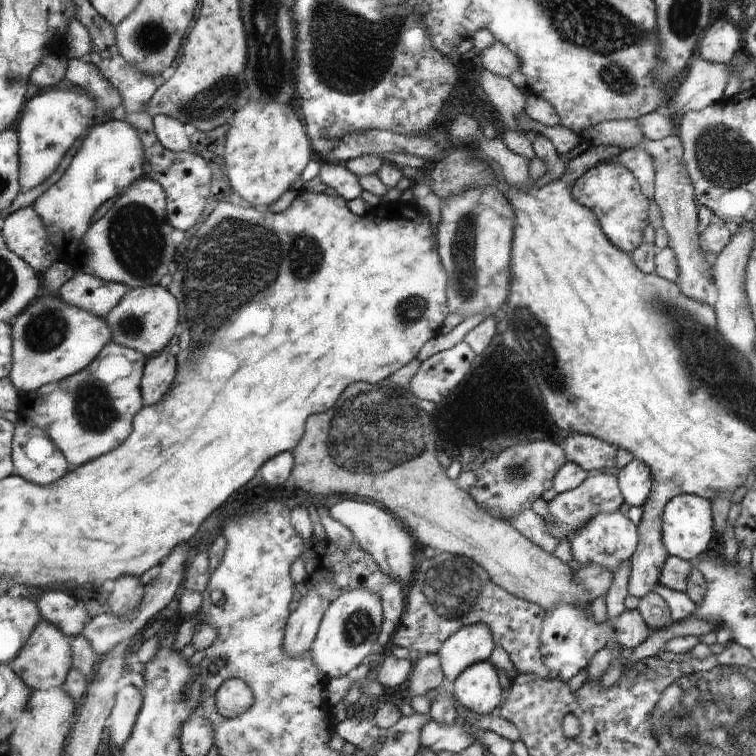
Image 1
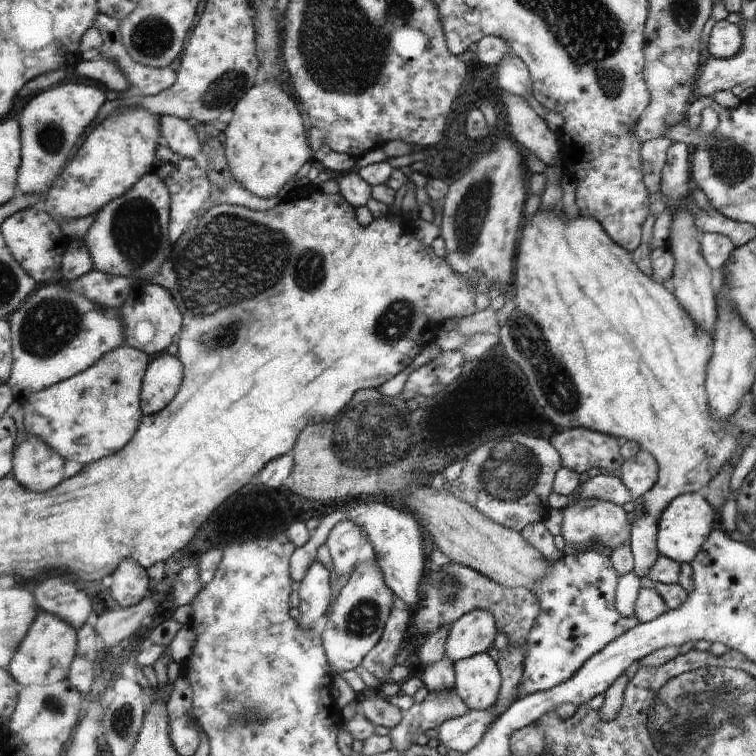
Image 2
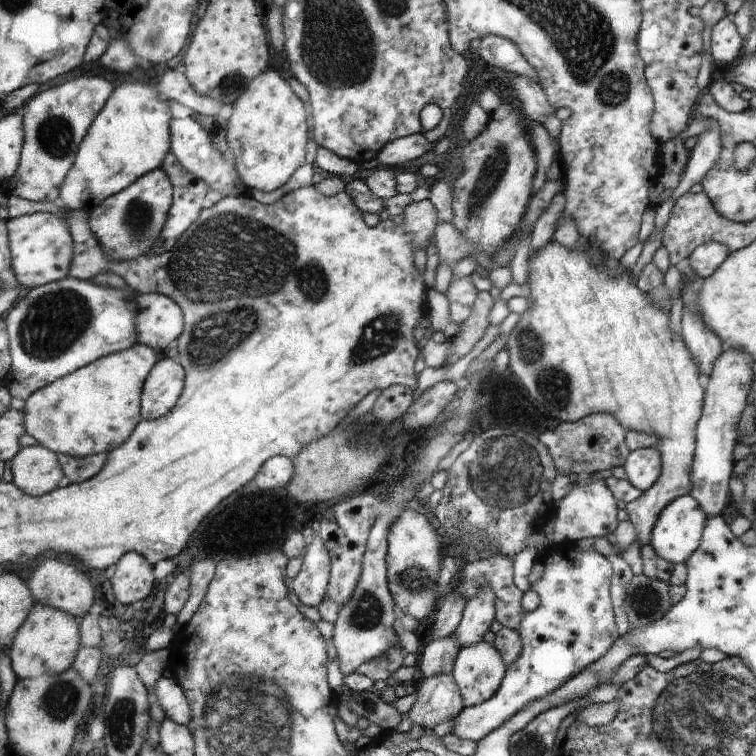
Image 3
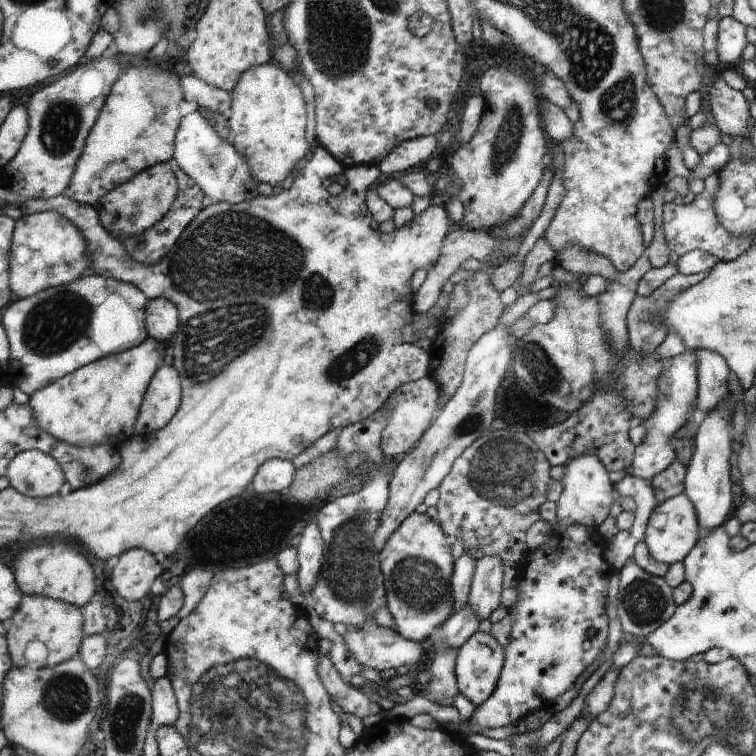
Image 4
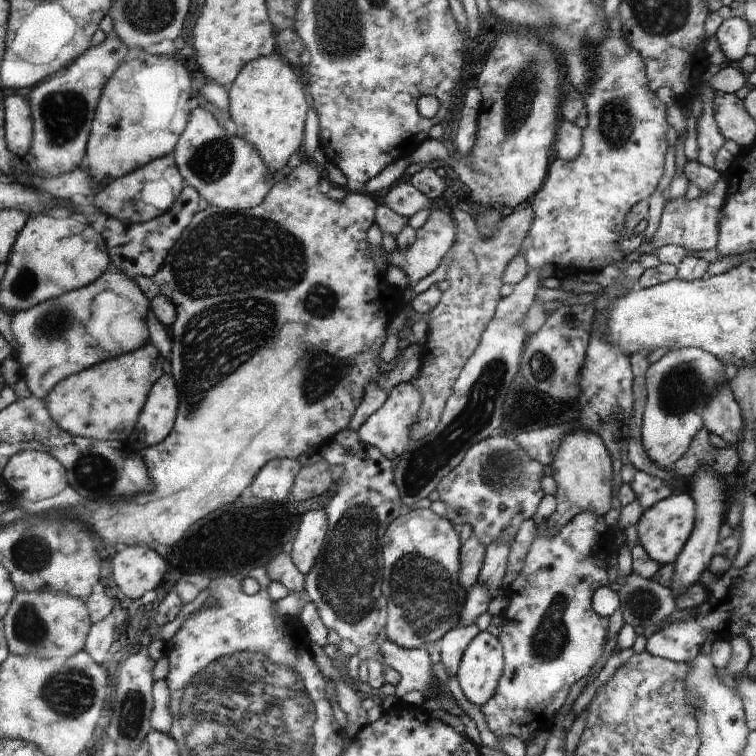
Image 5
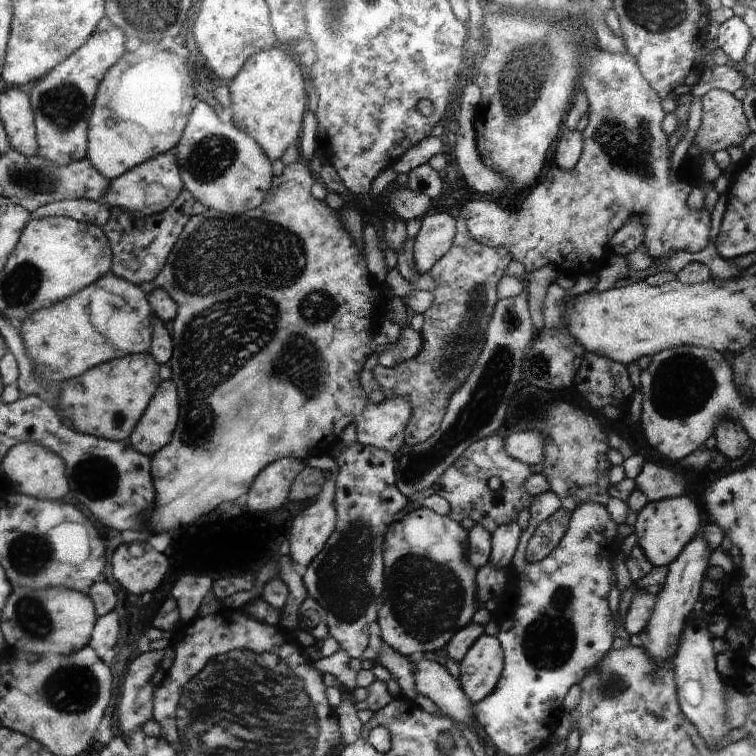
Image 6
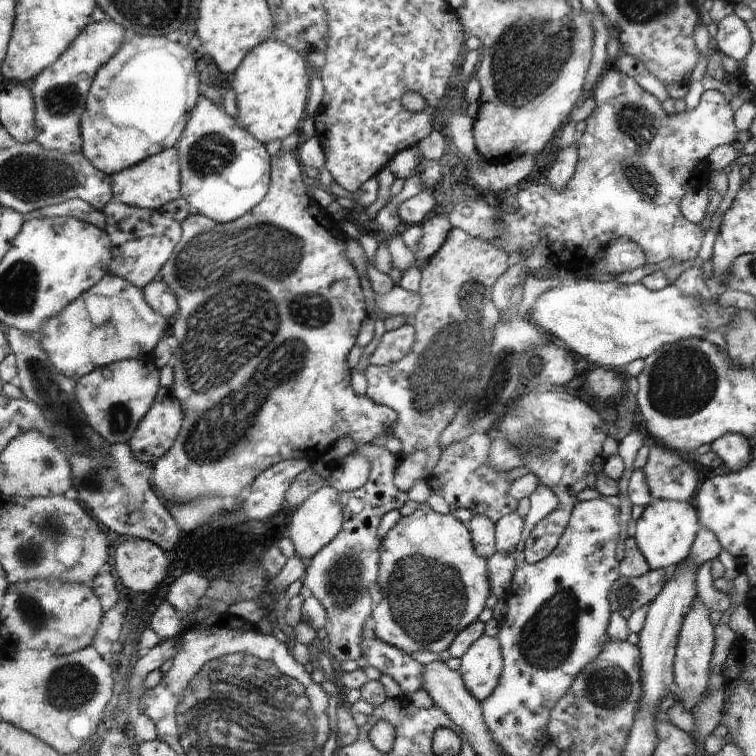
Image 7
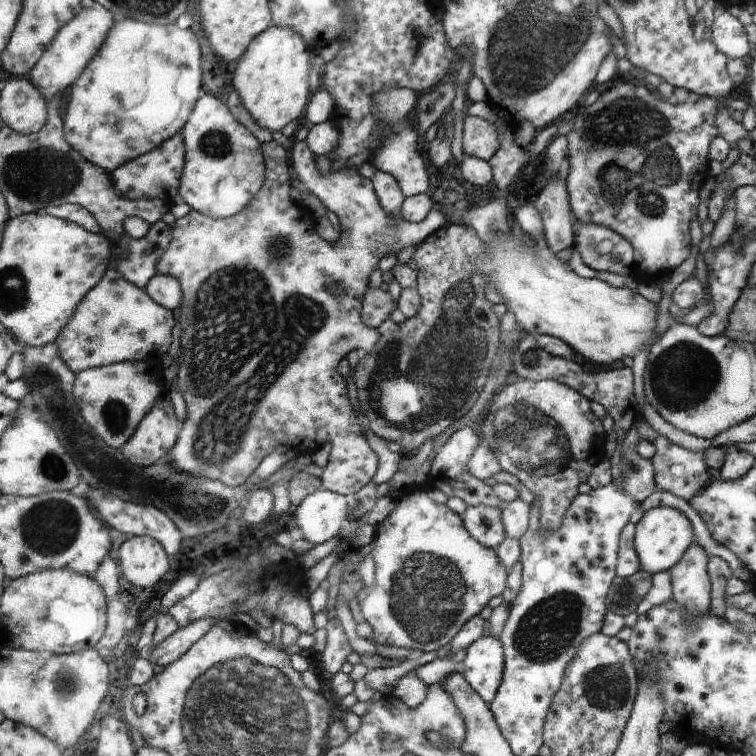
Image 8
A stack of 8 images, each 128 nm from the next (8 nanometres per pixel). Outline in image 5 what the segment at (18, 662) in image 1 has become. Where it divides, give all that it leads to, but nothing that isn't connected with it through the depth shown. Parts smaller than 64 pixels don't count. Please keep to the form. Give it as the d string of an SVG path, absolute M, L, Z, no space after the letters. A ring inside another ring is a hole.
M17 591L2 622L9 654L19 657L33 654L47 659L72 657L84 648L92 628L89 609L82 599L54 591Z

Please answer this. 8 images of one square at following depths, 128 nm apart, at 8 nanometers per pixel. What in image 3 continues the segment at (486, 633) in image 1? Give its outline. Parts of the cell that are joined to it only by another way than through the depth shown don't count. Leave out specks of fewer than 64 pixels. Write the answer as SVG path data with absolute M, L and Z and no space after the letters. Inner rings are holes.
M488 586L467 601L461 622L455 631L461 648L474 646L484 639L484 634L496 618L496 606L496 596Z

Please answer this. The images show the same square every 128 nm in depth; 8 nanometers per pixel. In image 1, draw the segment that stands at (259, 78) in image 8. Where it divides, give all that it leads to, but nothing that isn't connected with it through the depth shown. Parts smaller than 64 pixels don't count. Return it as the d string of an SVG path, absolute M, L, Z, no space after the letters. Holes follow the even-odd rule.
M248 101L232 116L232 124L225 138L225 165L233 191L250 206L269 207L292 186L296 178L300 178L302 170L310 162L310 140L306 138L304 126L294 114L290 105L270 103L261 105Z

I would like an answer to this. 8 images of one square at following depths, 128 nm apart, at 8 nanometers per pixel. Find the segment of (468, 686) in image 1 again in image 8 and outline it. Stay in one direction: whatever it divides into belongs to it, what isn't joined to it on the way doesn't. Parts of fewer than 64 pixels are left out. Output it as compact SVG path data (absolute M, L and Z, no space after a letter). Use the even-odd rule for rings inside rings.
M483 635L466 650L466 656L462 660L462 675L486 705L490 705L498 693L504 664L502 642L492 635Z

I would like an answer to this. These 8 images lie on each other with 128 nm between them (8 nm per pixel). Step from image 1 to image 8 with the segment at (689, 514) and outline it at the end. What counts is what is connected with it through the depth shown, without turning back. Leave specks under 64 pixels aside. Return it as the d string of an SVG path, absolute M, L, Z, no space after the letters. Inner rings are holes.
M658 506L645 512L635 525L634 538L641 569L650 575L670 570L686 554L686 550L690 550L694 540L693 531L690 520L680 510Z

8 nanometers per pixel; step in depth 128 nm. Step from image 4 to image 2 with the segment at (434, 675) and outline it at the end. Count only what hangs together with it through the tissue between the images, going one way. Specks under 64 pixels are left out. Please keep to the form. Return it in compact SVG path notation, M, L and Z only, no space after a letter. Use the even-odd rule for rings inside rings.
M454 689L448 693L429 694L421 704L413 704L403 712L403 719L390 729L391 748L399 753L406 752L417 744L420 734L438 728L446 719L464 716L469 710Z

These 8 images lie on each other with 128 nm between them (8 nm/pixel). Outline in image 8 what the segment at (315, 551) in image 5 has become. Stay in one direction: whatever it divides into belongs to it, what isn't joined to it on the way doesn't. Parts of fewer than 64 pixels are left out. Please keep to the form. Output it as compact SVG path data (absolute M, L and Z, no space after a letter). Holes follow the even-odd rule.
M318 490L293 509L293 531L310 544L324 544L341 532L350 505L346 495Z

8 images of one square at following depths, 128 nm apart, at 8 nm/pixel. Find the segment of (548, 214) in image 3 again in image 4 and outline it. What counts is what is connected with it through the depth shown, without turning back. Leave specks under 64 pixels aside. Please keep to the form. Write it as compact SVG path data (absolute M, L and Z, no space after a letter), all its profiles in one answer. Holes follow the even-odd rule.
M540 238L524 258L521 276L518 282L513 285L516 292L521 292L522 295L528 293L532 284L538 279L540 266L545 262L555 260L555 257L556 252L550 248L550 244L544 238Z

